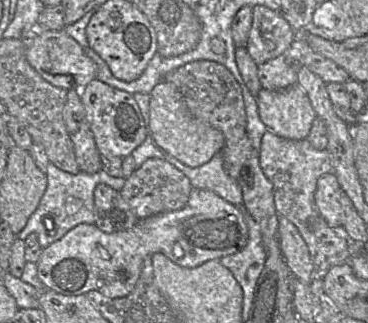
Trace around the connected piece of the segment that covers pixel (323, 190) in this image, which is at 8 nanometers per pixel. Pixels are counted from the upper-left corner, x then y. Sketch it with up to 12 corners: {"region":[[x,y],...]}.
{"region":[[333,172],[317,180],[315,204],[329,227],[342,231],[343,191]]}

